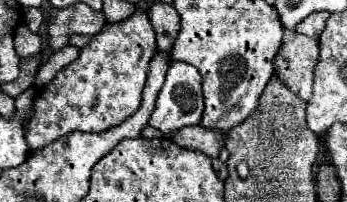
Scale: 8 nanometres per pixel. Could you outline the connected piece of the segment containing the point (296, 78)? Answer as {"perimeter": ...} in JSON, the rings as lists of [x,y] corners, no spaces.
{"perimeter":[[[296,35],[296,39],[290,39],[282,43],[276,59],[274,59],[274,69],[278,77],[304,101],[310,99],[312,95],[312,71],[318,61],[318,39],[308,39],[306,35]]]}

